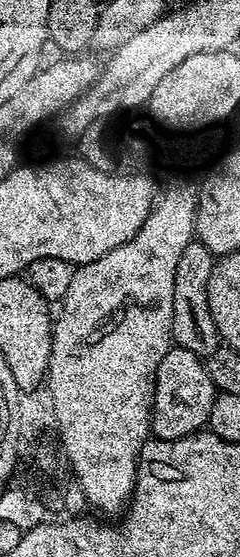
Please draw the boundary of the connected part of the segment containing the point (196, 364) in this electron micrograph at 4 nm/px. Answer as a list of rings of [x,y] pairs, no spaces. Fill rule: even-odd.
[[[170,347],[159,363],[153,392],[151,433],[158,441],[174,441],[189,433],[204,430],[209,424],[213,400],[219,390],[205,370],[205,361],[198,354],[180,347]]]

